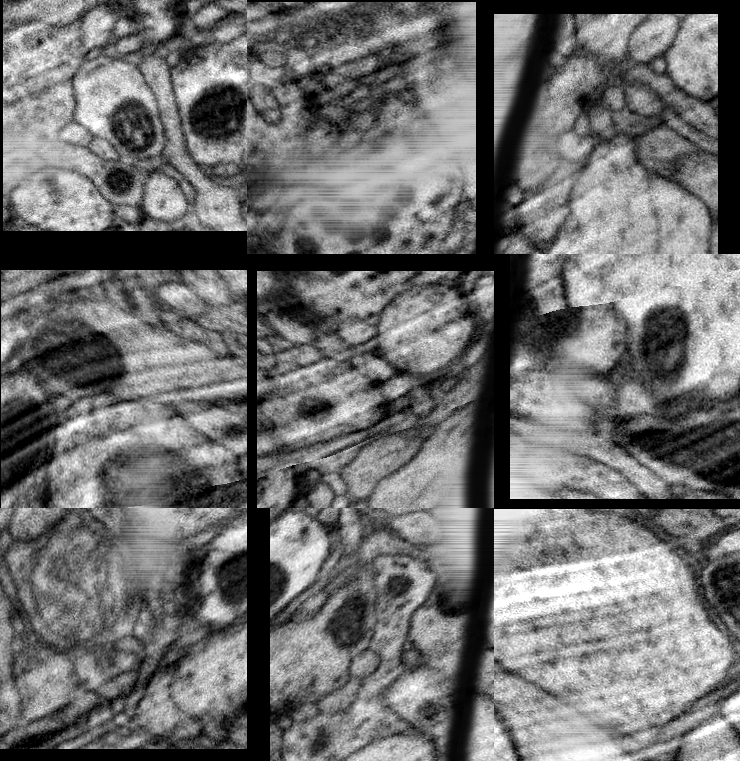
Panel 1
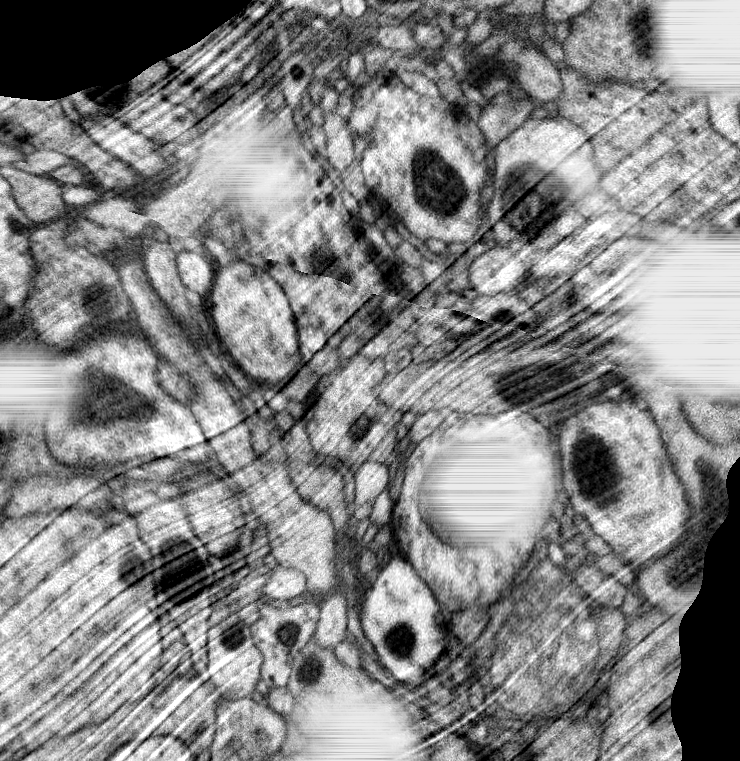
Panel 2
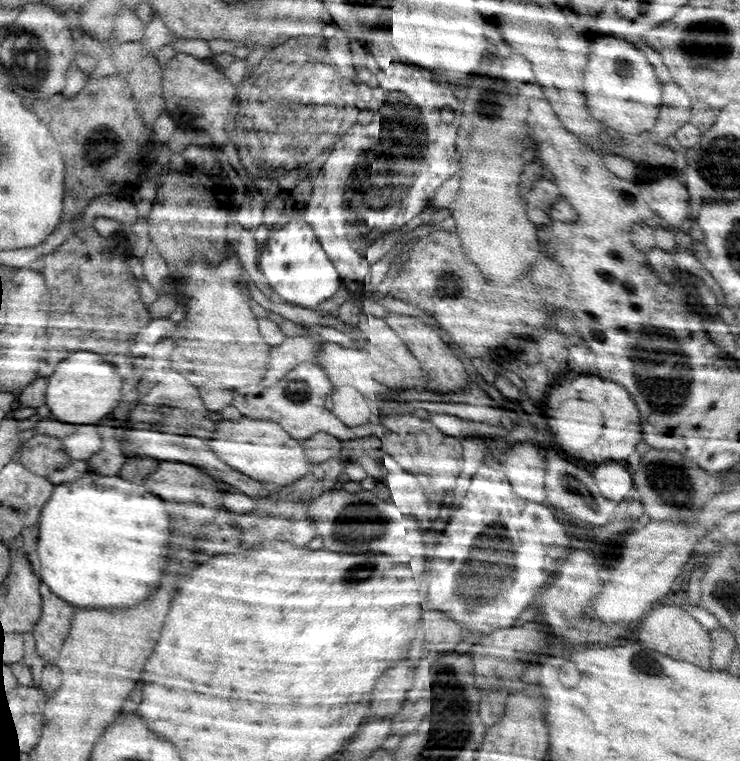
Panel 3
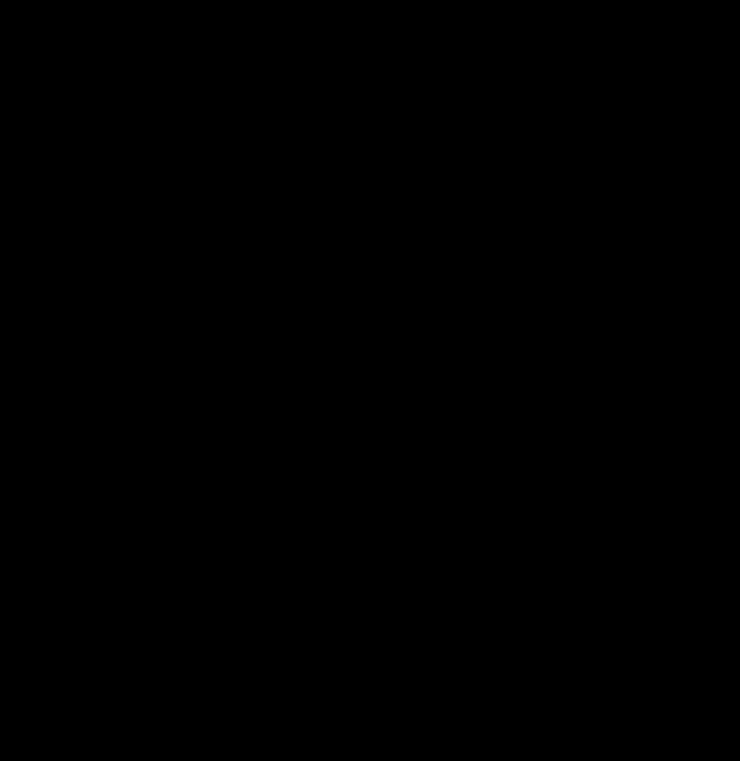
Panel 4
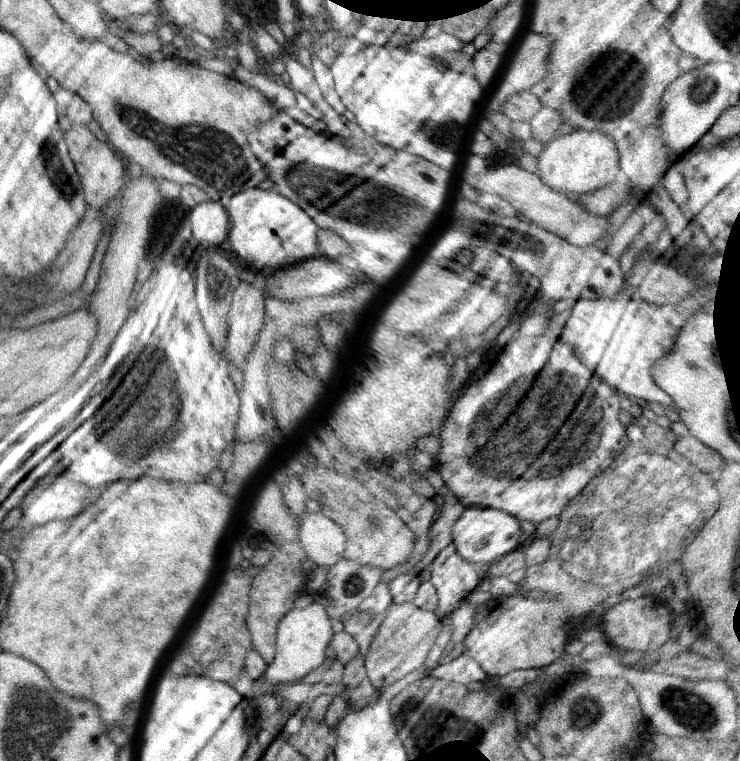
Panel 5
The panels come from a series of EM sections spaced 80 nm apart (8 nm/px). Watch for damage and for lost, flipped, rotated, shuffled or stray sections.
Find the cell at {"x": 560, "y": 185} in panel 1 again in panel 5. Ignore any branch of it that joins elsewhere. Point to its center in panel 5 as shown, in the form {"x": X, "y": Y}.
{"x": 100, "y": 172}

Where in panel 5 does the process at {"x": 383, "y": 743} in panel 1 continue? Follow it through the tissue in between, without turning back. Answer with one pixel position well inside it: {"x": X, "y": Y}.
{"x": 366, "y": 743}

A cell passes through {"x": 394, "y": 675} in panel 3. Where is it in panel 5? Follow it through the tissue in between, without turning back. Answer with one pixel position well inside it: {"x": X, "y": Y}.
{"x": 55, "y": 497}

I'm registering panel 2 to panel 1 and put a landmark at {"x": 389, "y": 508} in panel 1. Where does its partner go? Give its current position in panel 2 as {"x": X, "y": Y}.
{"x": 319, "y": 565}

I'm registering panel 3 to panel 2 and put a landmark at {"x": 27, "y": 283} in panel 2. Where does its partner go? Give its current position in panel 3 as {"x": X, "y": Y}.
{"x": 575, "y": 644}

